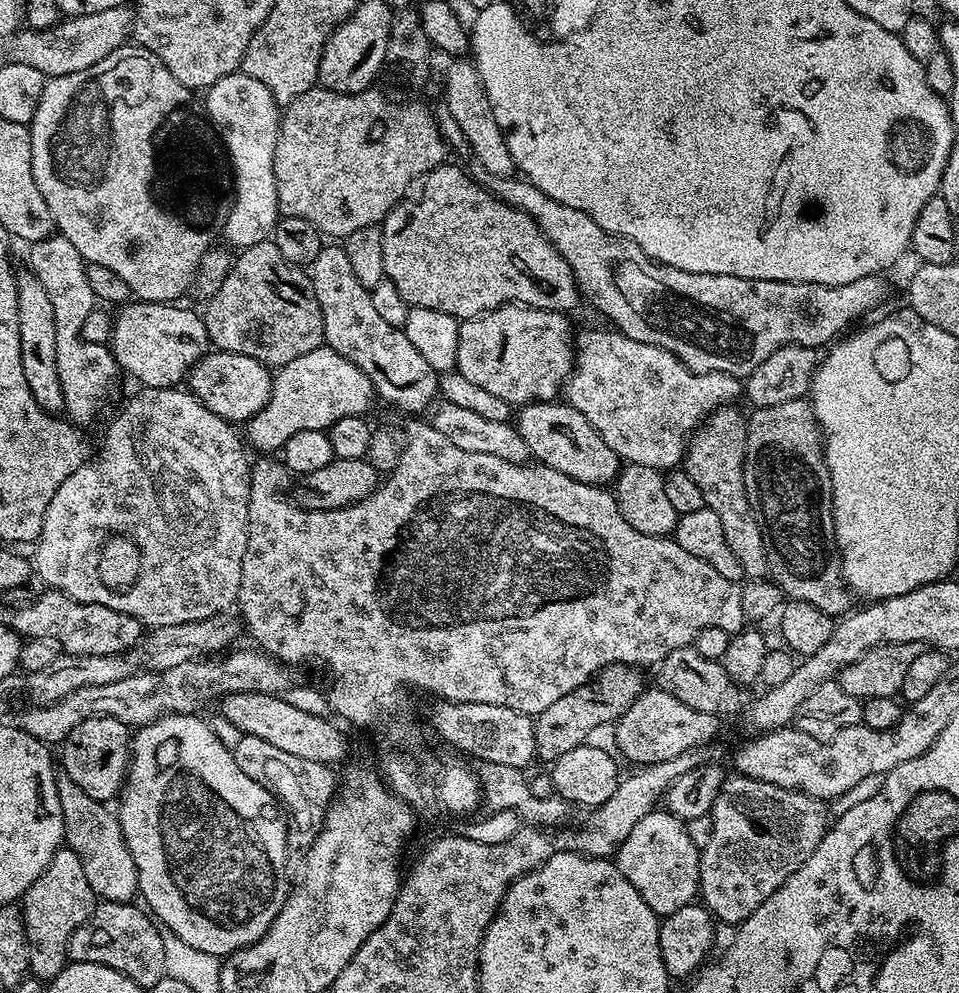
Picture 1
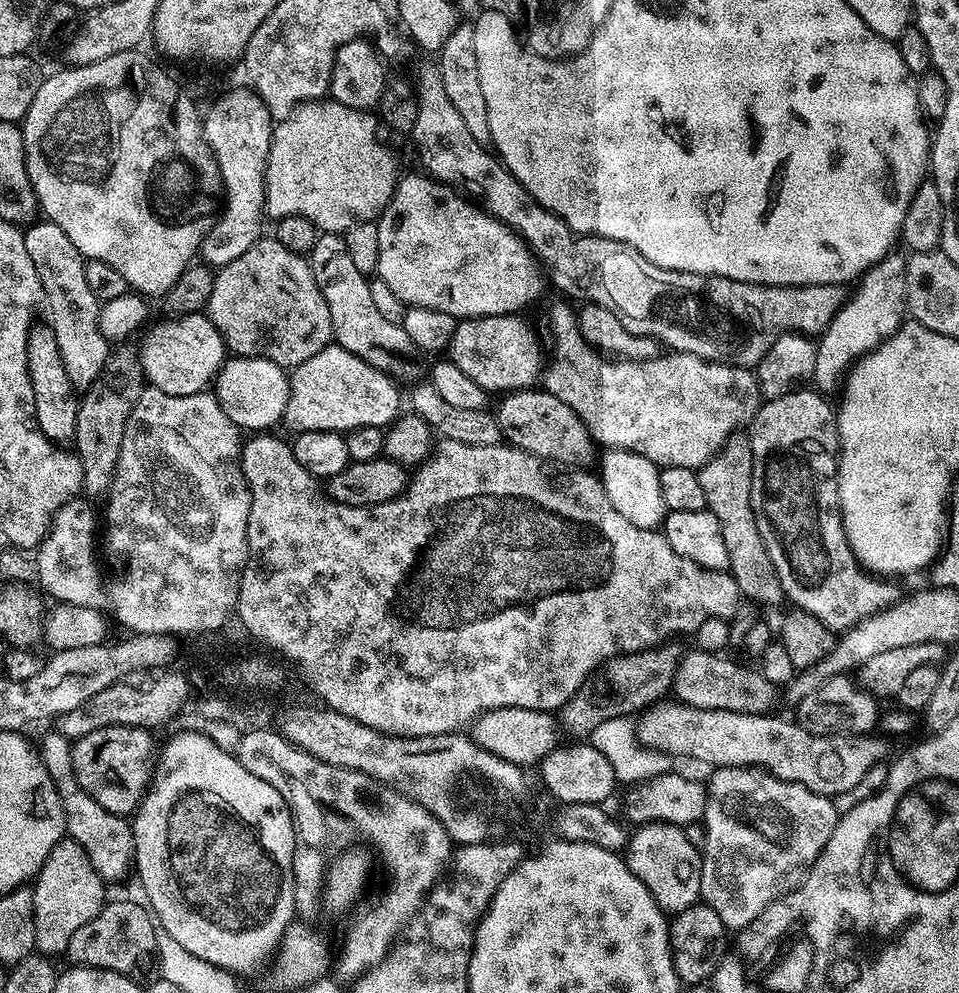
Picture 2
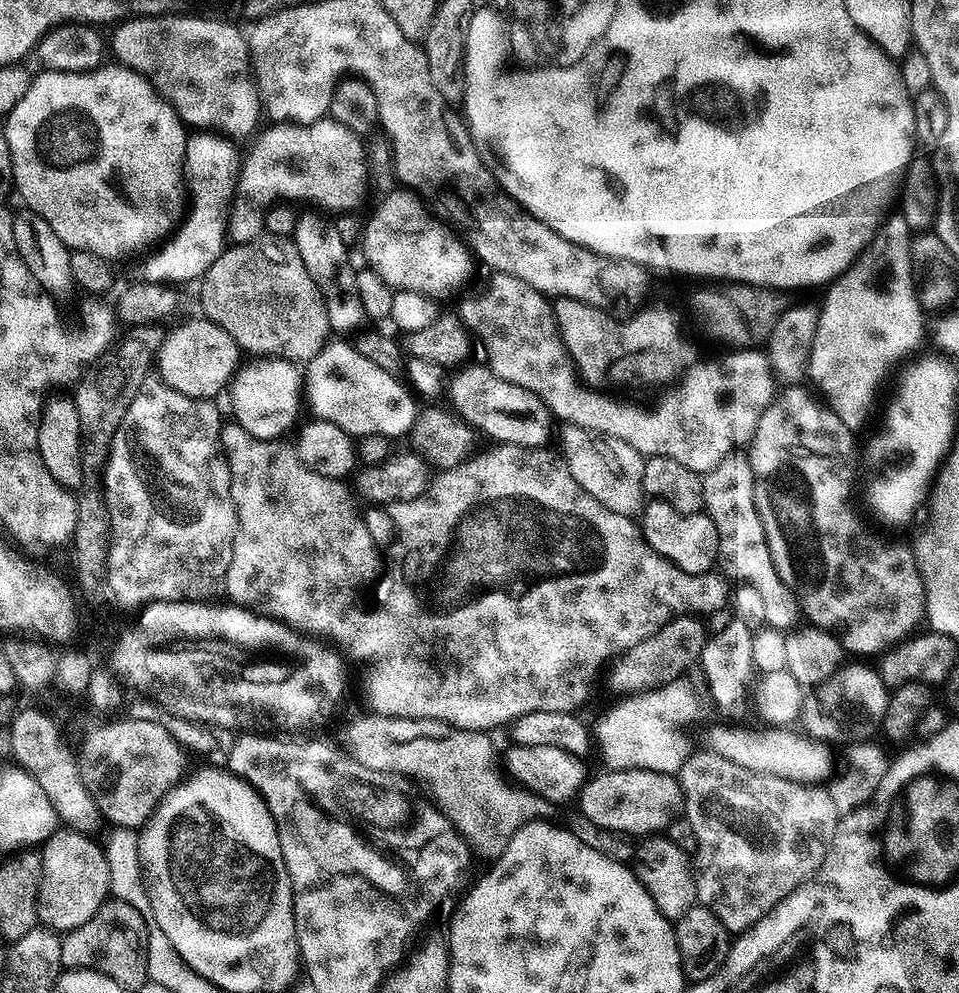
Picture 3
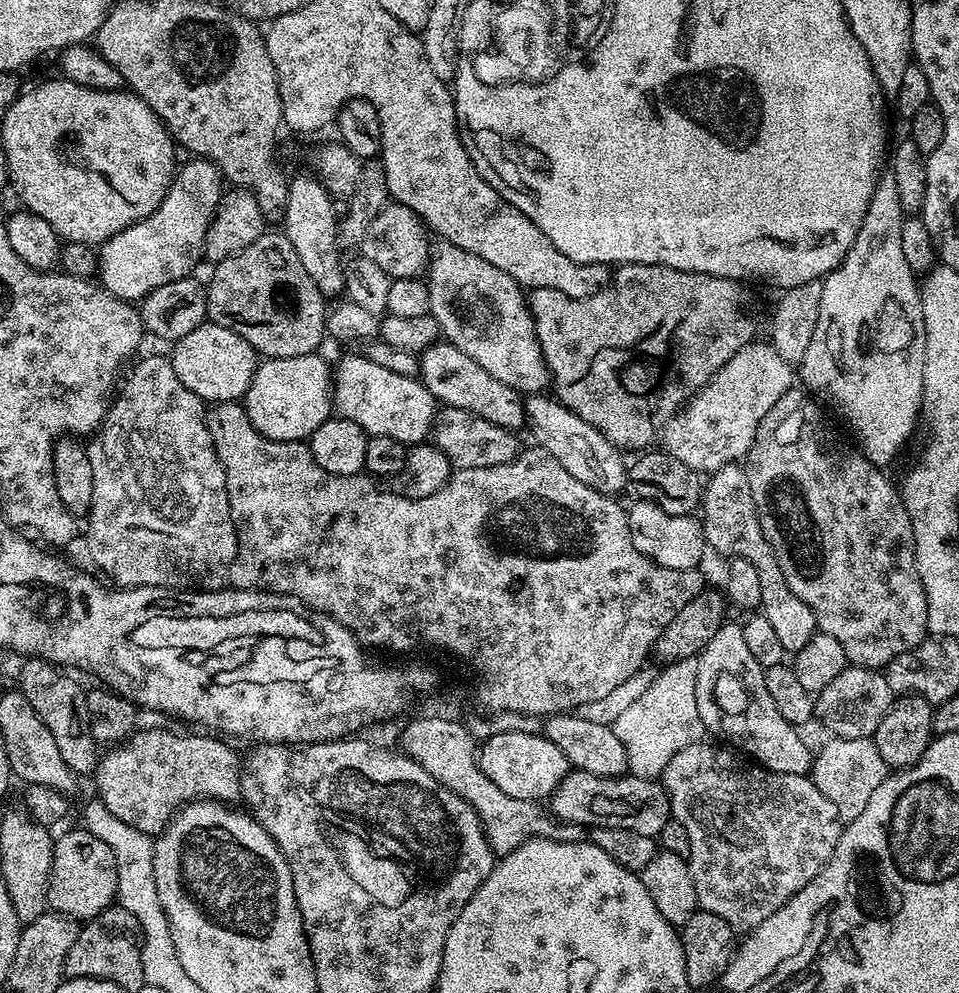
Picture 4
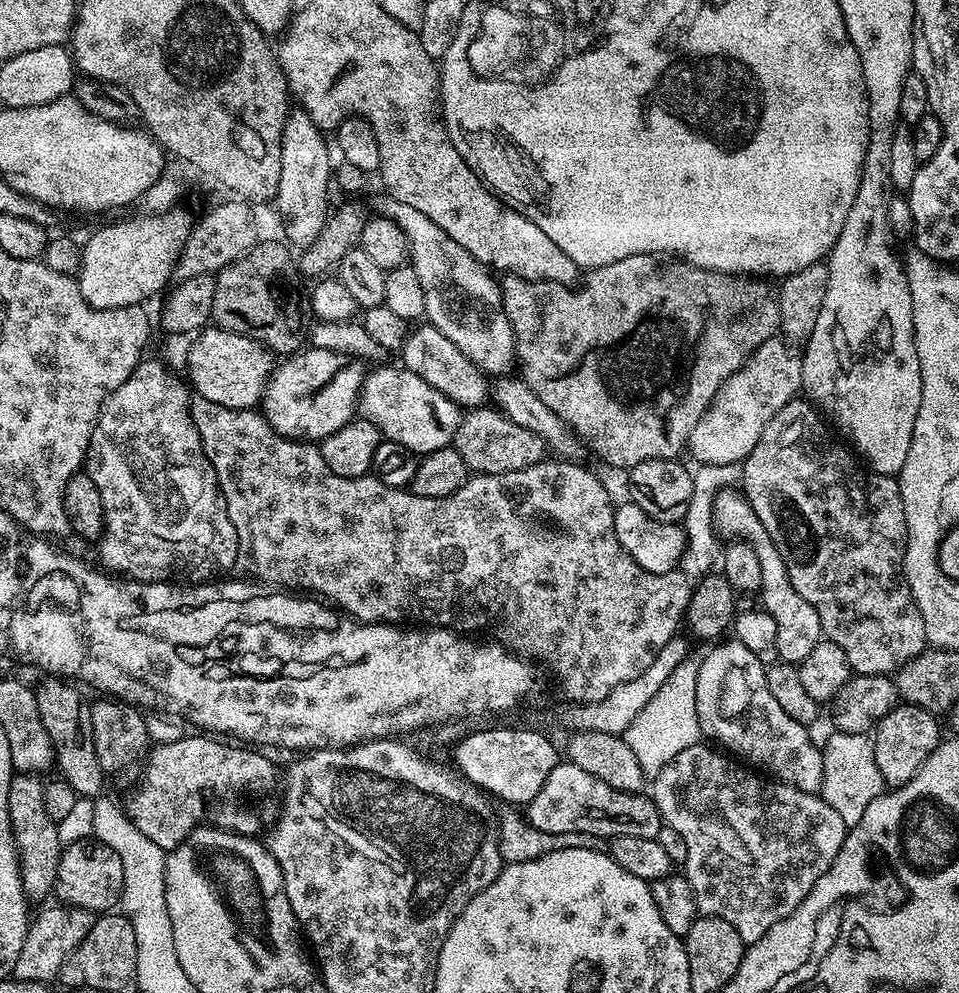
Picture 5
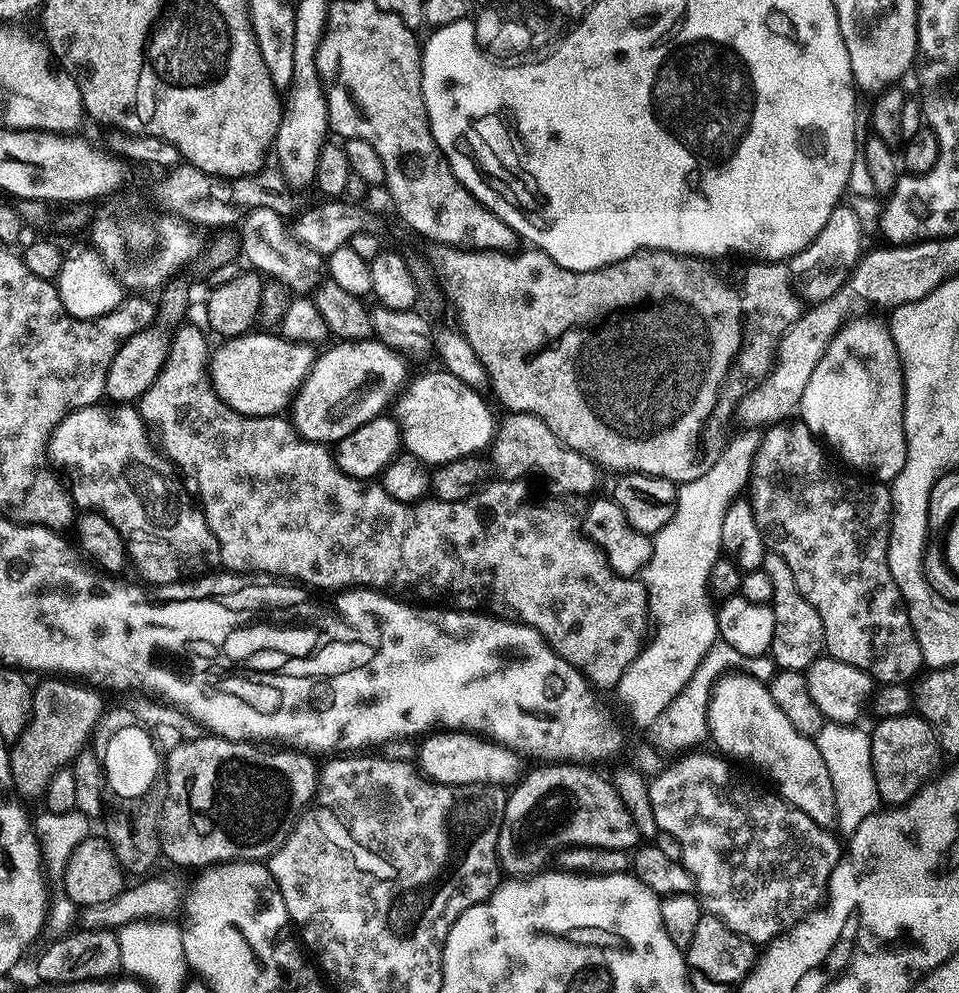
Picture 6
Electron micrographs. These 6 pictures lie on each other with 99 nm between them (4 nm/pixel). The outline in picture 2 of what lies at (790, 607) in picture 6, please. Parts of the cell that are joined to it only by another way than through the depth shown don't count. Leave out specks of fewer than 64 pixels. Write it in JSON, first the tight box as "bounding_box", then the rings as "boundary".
{"bounding_box":[698,434,785,608],"boundary":[[[744,434],[730,437],[724,447],[698,471],[702,490],[706,493],[707,511],[712,512],[714,518],[718,518],[718,526],[722,526],[722,538],[726,542],[728,555],[727,571],[731,572],[741,597],[753,605],[765,604],[768,608],[776,608],[780,603],[785,603],[782,582],[774,570],[774,562],[770,562],[766,542],[762,542],[762,534],[758,534],[758,522],[754,518],[752,505],[754,458],[751,439]]]}

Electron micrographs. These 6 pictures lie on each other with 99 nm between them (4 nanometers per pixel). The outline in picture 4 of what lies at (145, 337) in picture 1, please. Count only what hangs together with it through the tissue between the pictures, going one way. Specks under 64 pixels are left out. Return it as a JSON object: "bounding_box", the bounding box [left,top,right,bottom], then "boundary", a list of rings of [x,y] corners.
{"bounding_box":[170,322,258,402],"boundary":[[[205,322],[198,330],[190,330],[186,338],[175,341],[171,345],[170,359],[174,366],[174,374],[195,396],[205,402],[236,402],[246,393],[256,373],[258,354],[246,342],[246,338],[238,338],[234,330],[226,330],[226,326],[218,326]]]}

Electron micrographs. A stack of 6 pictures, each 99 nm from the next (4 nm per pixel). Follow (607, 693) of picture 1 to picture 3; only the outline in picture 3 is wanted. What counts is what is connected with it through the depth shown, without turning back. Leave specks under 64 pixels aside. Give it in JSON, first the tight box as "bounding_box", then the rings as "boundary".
{"bounding_box":[607,614,710,698],"boundary":[[[692,614],[676,616],[669,624],[650,634],[650,638],[642,638],[638,646],[630,646],[630,650],[611,661],[607,669],[609,690],[617,692],[617,697],[625,698],[654,691],[681,679],[685,675],[684,671],[699,661],[709,637],[710,633],[703,619]]]}

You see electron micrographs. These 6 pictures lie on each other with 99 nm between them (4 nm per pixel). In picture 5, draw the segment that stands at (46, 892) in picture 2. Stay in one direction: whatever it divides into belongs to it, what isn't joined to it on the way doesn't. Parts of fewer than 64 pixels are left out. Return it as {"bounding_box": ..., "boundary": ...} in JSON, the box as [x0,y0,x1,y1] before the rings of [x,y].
{"bounding_box":[54,838,123,914],"boundary":[[[95,838],[63,845],[54,892],[57,897],[60,895],[64,899],[61,901],[65,905],[85,908],[93,914],[104,914],[119,905],[123,889],[122,858],[118,858],[113,848]]]}

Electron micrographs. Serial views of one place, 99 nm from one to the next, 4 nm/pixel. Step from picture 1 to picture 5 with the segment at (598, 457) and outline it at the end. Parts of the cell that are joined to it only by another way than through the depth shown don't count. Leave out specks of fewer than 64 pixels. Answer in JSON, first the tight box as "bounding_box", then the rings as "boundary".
{"bounding_box":[403,322,490,410],"boundary":[[[424,322],[417,328],[420,329],[417,332],[415,329],[404,339],[403,367],[430,382],[434,390],[438,390],[445,398],[459,404],[461,409],[471,410],[481,407],[490,396],[490,384],[485,373],[481,372],[480,367],[474,362],[470,362],[470,358],[466,358],[462,350],[458,350],[458,346],[454,346],[454,342],[446,338],[446,334],[439,332],[432,324]]]}

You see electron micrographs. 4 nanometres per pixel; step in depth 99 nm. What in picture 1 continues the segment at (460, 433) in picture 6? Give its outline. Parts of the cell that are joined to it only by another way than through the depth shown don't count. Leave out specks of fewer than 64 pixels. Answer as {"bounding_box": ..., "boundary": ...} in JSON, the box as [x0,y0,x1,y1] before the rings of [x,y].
{"bounding_box":[246,346,374,453],"boundary":[[[321,346],[284,364],[272,376],[272,396],[261,412],[246,422],[246,440],[260,451],[257,453],[279,453],[286,438],[298,434],[298,430],[327,430],[343,416],[364,416],[372,400],[374,389],[370,378],[333,348]]]}

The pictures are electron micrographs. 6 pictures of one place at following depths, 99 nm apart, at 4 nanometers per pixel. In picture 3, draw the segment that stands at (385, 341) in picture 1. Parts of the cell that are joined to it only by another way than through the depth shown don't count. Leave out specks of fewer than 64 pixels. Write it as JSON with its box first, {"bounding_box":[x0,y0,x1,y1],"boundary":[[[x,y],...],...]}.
{"bounding_box":[295,215,366,334],"boundary":[[[301,215],[296,221],[295,242],[298,246],[298,254],[302,254],[302,262],[306,262],[306,270],[310,270],[310,278],[314,278],[314,286],[318,286],[322,290],[322,298],[326,302],[326,314],[330,318],[330,326],[332,332],[336,334],[344,334],[340,332],[359,333],[364,322],[366,323],[366,315],[362,302],[355,296],[356,290],[356,272],[352,268],[352,260],[348,257],[348,244],[344,241],[344,236],[332,224],[327,224],[323,220],[325,217],[320,216],[304,216]]]}

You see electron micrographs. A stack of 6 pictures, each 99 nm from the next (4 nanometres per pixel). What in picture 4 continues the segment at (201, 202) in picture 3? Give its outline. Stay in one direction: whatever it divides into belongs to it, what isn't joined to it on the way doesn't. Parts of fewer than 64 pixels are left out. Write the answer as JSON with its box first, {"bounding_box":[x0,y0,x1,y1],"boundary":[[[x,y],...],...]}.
{"bounding_box":[99,158,222,302],"boundary":[[[192,158],[189,161],[175,173],[168,193],[154,214],[99,245],[99,283],[119,300],[139,302],[156,287],[187,277],[196,259],[201,259],[204,236],[221,202],[222,177],[220,169],[210,160]]]}

